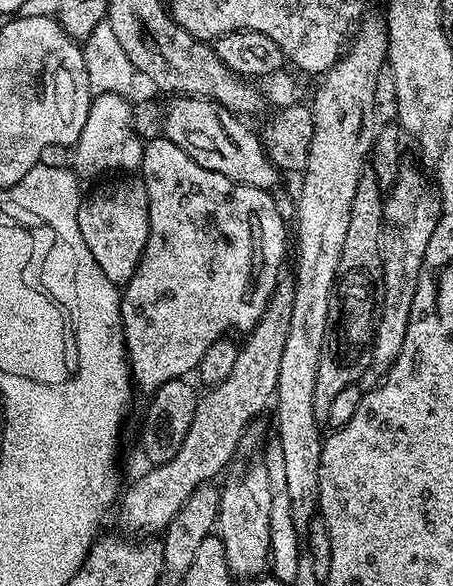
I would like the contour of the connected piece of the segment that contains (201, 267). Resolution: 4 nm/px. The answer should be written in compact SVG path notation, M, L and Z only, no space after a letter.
M151 137L143 145L143 161L141 164L141 178L147 196L149 197L149 237L143 250L141 261L137 265L137 273L127 284L121 295L121 321L123 322L123 340L127 346L127 361L131 368L131 378L134 386L139 387L144 393L156 391L165 381L181 379L190 376L196 370L205 357L205 349L209 349L218 339L230 336L230 331L248 333L261 321L269 301L273 297L275 287L281 278L279 270L283 267L283 258L289 255L289 235L287 239L287 227L283 224L283 215L275 204L274 194L271 191L262 191L249 185L241 185L221 173L213 173L213 169L204 169L185 153L173 141L166 137Z

